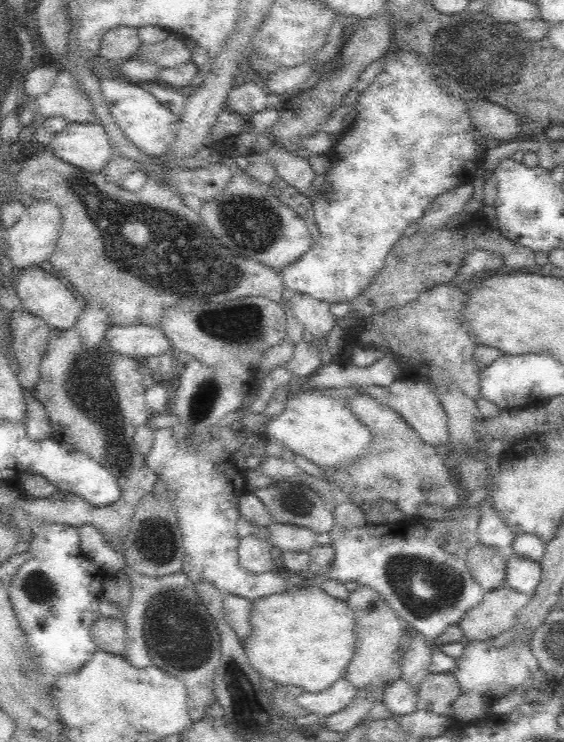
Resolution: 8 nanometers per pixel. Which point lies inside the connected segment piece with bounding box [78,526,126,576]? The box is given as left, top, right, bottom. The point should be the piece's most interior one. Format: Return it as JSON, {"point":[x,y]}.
{"point":[94,547]}

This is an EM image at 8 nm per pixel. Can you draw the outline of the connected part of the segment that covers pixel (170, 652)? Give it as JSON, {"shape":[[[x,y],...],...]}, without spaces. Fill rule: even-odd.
{"shape":[[[186,586],[162,590],[158,596],[154,596],[146,610],[144,636],[148,656],[152,658],[150,664],[182,680],[182,684],[188,690],[188,714],[192,722],[202,720],[206,716],[206,708],[216,702],[212,684],[222,660],[222,648],[218,626],[214,624],[214,618],[210,616],[208,608],[200,602],[194,588]]]}

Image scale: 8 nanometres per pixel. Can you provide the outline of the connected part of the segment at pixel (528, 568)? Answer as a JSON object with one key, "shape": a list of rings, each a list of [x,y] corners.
{"shape":[[[520,556],[508,560],[506,586],[510,586],[514,592],[532,596],[540,584],[540,578],[542,578],[542,568],[538,562]]]}

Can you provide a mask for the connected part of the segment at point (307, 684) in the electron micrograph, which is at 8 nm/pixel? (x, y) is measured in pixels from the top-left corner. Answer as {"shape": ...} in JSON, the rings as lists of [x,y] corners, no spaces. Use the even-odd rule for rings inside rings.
{"shape":[[[292,588],[282,594],[270,594],[252,600],[250,634],[244,642],[244,652],[248,656],[250,666],[262,678],[316,694],[330,688],[330,684],[334,684],[342,676],[350,660],[354,660],[356,646],[358,646],[358,636],[354,634],[354,626],[356,626],[354,612],[350,612],[346,600],[338,600],[320,588]]]}

